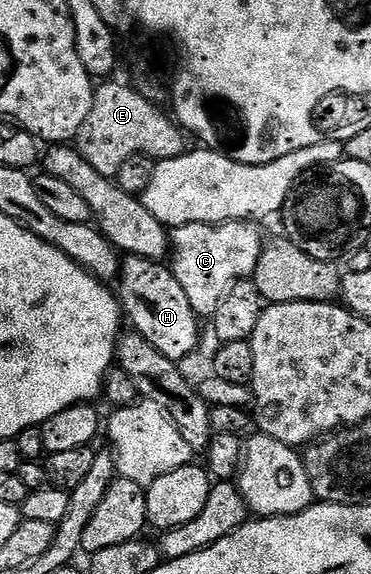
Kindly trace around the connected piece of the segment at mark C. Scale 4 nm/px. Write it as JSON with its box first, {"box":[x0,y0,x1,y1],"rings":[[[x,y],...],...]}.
{"box":[171,221,265,318],"rings":[[[254,221],[227,222],[224,224],[205,225],[189,224],[176,227],[171,234],[171,267],[177,276],[178,283],[184,288],[195,312],[201,318],[211,318],[227,295],[229,287],[236,282],[250,279],[256,270],[257,260],[263,251],[265,240],[261,238],[261,230]]]}

